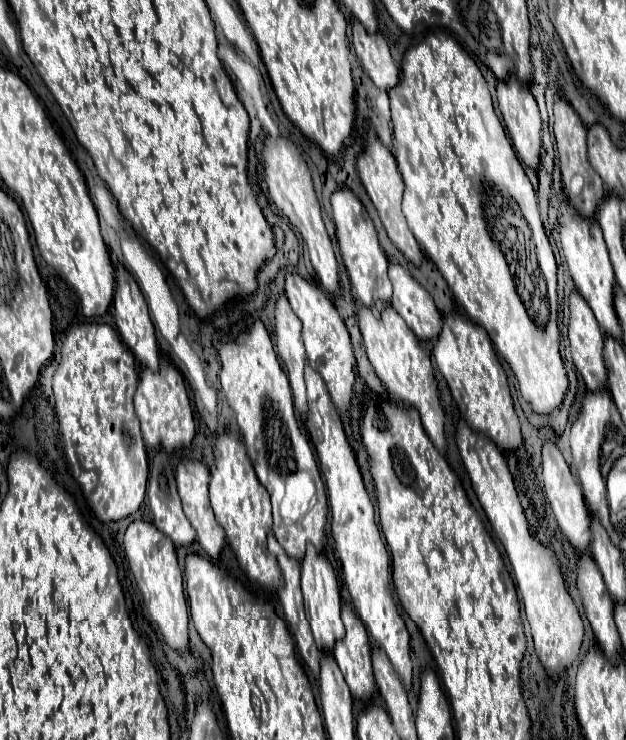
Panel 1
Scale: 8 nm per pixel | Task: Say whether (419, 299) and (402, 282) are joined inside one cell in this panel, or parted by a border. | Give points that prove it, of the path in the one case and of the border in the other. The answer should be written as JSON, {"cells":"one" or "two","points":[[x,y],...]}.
{"cells":"one","points":[[415,287]]}

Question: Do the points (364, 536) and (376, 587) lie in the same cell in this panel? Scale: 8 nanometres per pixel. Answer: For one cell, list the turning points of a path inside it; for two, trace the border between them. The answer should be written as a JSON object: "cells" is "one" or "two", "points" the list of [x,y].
{"cells":"one","points":[[371,561]]}

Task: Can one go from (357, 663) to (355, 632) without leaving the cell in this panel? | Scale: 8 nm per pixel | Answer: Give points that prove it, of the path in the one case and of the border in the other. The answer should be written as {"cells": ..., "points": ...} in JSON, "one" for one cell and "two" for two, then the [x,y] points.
{"cells":"one","points":[[352,648]]}

